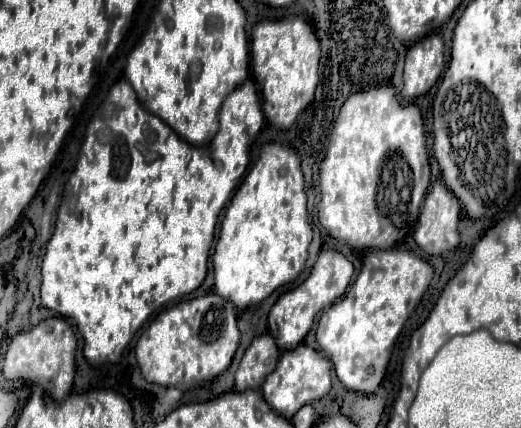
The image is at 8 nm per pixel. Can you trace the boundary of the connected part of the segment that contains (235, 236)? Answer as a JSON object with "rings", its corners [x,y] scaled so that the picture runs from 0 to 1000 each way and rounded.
{"rings":[[[528,332],[505,341],[497,374],[482,388],[466,430],[455,439],[424,519],[424,542],[409,593],[413,687],[447,706],[455,720],[474,720],[482,710],[505,706],[543,664],[574,650],[574,640],[585,631],[589,579],[601,556],[601,537],[589,514],[589,453],[582,425],[574,360],[562,346]]]}

